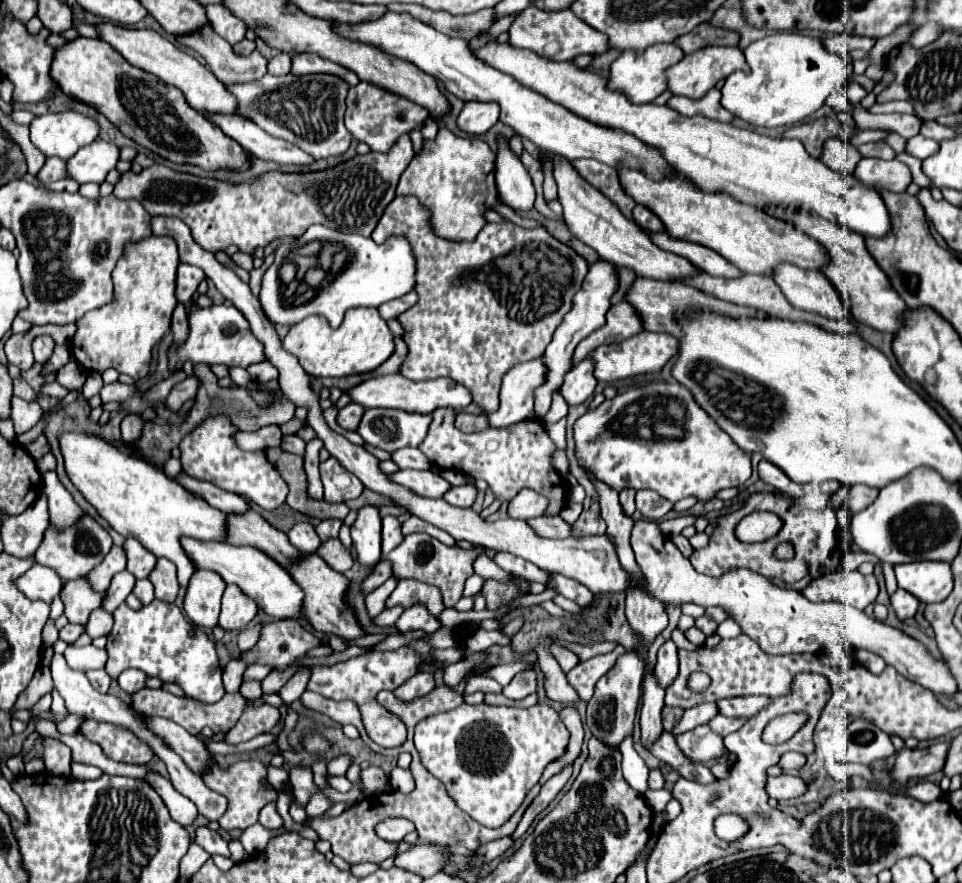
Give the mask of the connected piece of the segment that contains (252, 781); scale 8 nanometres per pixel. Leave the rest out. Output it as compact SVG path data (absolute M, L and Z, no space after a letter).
M241 760L241 762L235 762L233 766L229 766L227 770L219 768L219 764L213 762L213 766L205 768L201 778L211 790L223 794L229 800L229 808L227 808L225 816L219 820L219 826L227 832L245 830L245 828L253 826L259 820L261 806L277 800L277 790L271 786L265 786L267 764L263 764L261 760Z

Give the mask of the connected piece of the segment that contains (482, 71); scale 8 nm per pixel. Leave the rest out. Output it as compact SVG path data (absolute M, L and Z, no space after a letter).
M387 12L383 18L373 22L337 24L337 30L345 38L379 46L381 50L415 64L423 72L441 80L447 92L455 94L463 102L497 102L501 108L499 120L511 126L521 136L529 138L541 150L551 150L569 160L593 158L613 168L635 166L637 170L645 170L645 174L653 180L661 180L673 172L669 164L665 164L665 158L659 154L659 150L653 150L637 142L637 138L621 134L619 130L605 130L603 126L593 126L593 122L585 122L585 118L577 118L577 114L523 86L511 74L499 72L493 66L475 58L467 46L467 40L441 34L431 26L411 18L409 14Z

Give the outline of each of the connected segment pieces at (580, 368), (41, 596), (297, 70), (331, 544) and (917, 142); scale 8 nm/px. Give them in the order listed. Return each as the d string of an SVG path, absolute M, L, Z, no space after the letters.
M581 360L579 364L575 364L567 372L565 382L559 388L559 394L563 396L563 400L569 406L577 406L577 404L585 402L593 394L595 386L597 386L597 380L593 376L593 362Z
M41 564L29 568L15 584L31 600L51 602L59 594L59 574L53 568Z
M297 54L293 58L293 74L333 74L337 78L345 78L345 82L349 82L351 86L359 82L357 74L353 74L351 70L345 70L339 64L317 58L317 54Z
M331 538L325 544L319 546L317 554L335 570L335 572L347 572L351 570L351 566L355 564L355 558L351 556L351 552L337 540Z
M917 134L917 136L913 136L913 138L907 140L907 154L925 160L925 158L929 158L931 154L937 152L937 146L939 146L939 144L937 144L935 140Z

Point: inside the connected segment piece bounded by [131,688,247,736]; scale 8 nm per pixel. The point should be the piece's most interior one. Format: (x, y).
(193, 715)

